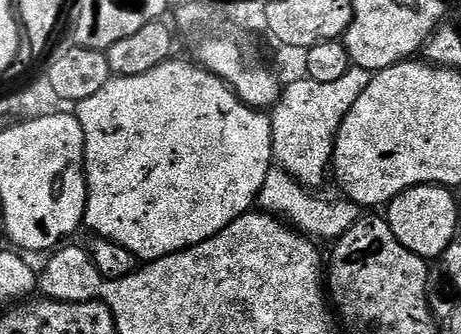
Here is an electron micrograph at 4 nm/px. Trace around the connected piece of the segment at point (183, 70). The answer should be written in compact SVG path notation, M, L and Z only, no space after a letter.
M167 60L160 63L152 72L144 76L114 76L96 96L77 103L76 117L84 132L84 156L86 157L86 216L85 229L90 229L97 237L107 238L132 252L139 260L153 260L192 248L212 236L216 236L232 220L242 214L251 213L257 203L258 193L264 184L264 176L272 169L274 149L272 148L272 128L270 119L261 109L246 106L232 89L216 75L210 73L193 61L174 62Z

